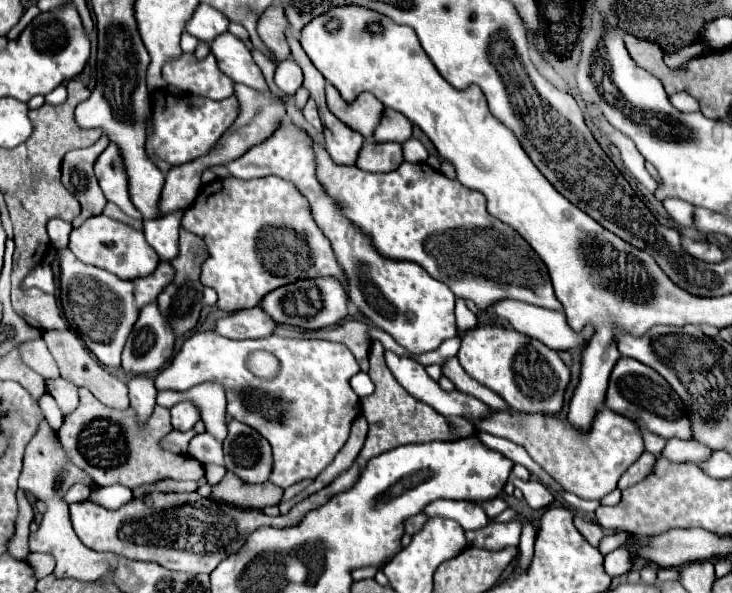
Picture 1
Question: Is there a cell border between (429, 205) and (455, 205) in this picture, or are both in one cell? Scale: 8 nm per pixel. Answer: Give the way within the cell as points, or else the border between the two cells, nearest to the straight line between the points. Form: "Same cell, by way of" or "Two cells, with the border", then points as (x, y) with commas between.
Same cell, by way of (442, 205)

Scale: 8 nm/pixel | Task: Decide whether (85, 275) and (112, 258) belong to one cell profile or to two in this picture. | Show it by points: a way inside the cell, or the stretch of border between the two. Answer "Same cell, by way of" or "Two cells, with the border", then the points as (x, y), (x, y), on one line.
Two cells, with the border (68, 248), (81, 262), (107, 270), (107, 272), (126, 281), (149, 276), (149, 274), (152, 274), (157, 269), (160, 261)

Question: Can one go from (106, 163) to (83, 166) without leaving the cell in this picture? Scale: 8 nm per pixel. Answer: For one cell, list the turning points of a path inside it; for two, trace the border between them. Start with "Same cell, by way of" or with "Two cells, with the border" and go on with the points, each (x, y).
Two cells, with the border (108, 201), (95, 176), (94, 165), (97, 158), (109, 147), (110, 143)

